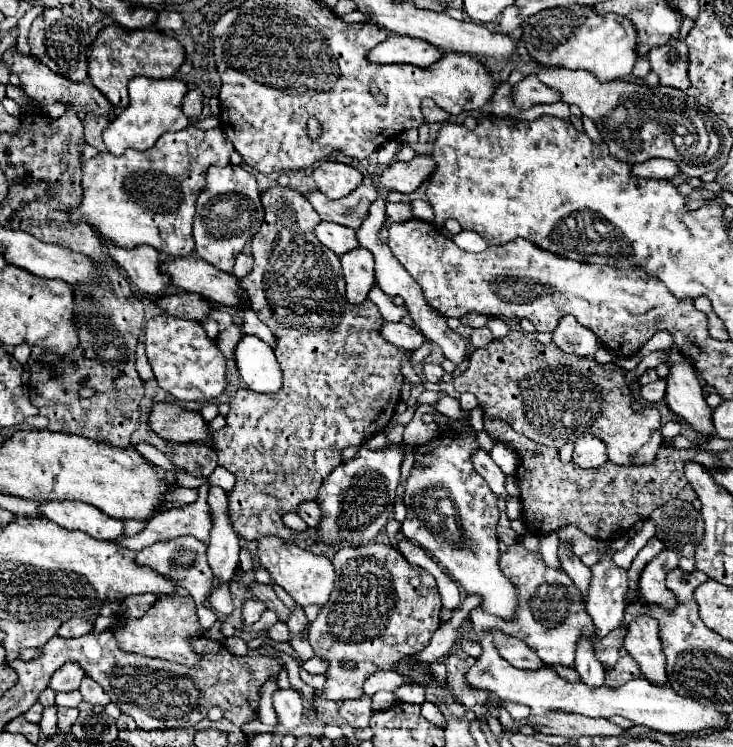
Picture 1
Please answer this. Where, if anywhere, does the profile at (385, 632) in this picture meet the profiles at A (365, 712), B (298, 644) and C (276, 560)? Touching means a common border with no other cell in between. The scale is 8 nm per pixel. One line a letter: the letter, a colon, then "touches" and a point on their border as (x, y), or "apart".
A: touches (352, 698)
B: touches (310, 643)
C: touches (333, 583)

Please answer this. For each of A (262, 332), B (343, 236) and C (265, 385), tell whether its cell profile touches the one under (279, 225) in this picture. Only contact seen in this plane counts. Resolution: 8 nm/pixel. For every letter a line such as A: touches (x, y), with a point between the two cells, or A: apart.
A: touches (265, 324)
B: touches (321, 242)
C: touches (282, 378)

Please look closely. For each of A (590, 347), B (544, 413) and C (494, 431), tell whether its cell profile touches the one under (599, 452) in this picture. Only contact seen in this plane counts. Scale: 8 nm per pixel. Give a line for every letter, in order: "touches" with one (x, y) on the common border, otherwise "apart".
A: apart
B: touches (599, 439)
C: touches (586, 467)

